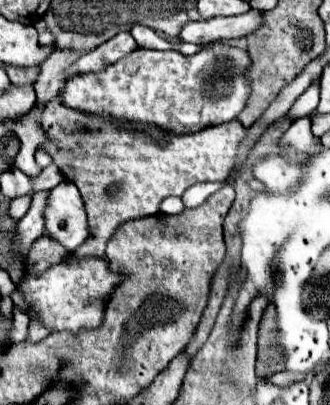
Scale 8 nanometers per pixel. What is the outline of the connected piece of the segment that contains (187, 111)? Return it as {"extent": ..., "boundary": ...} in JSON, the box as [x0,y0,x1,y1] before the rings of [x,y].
{"extent":[61,43,251,133],"boundary":[[[221,43],[205,45],[197,55],[135,49],[97,75],[87,73],[67,79],[61,97],[73,109],[155,123],[175,133],[195,133],[209,125],[227,123],[239,115],[249,97],[249,81],[245,77],[249,65],[251,59],[245,51]]]}

